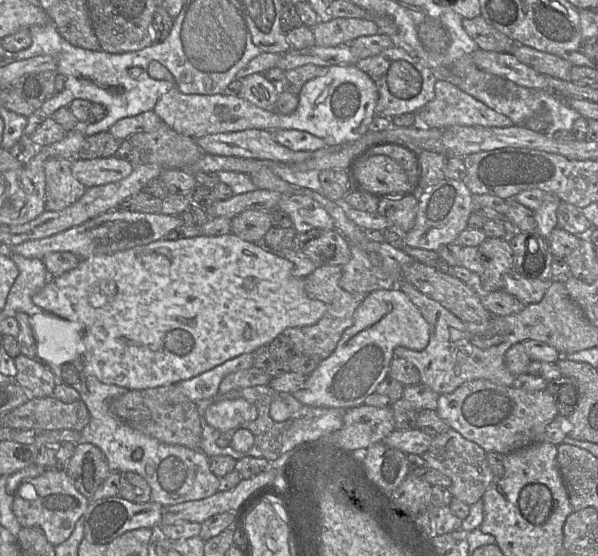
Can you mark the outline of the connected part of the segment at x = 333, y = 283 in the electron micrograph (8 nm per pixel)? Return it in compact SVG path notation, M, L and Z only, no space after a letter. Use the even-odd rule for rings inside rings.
M320 266L304 278L306 294L325 303L327 310L314 325L287 328L278 336L291 345L294 355L310 356L322 362L335 350L343 332L353 324L355 310L363 298L342 289L339 285L341 276L342 266Z

